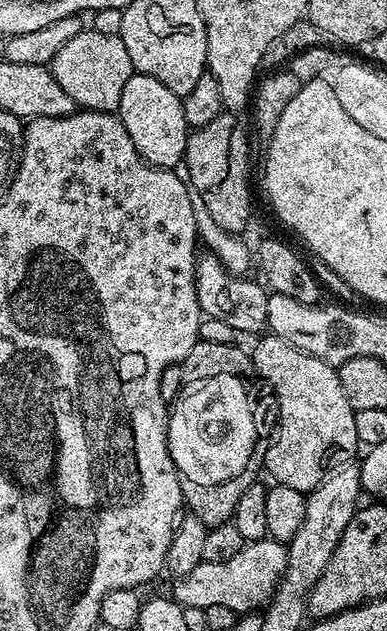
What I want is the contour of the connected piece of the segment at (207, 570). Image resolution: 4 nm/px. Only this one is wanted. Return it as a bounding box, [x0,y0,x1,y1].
[173,539,287,614]

